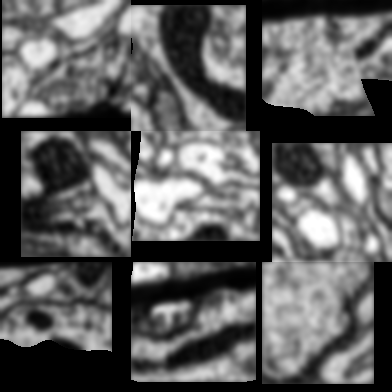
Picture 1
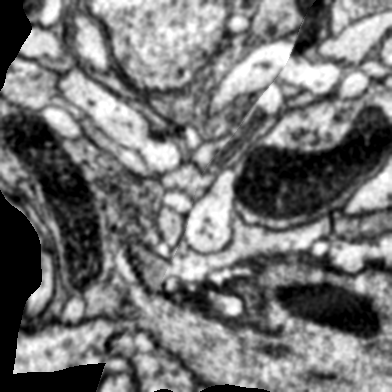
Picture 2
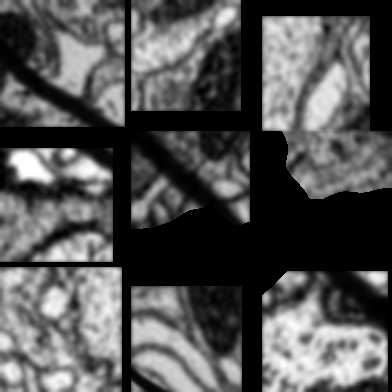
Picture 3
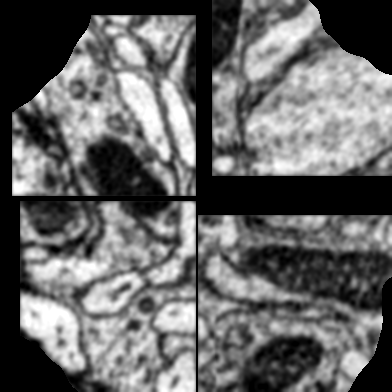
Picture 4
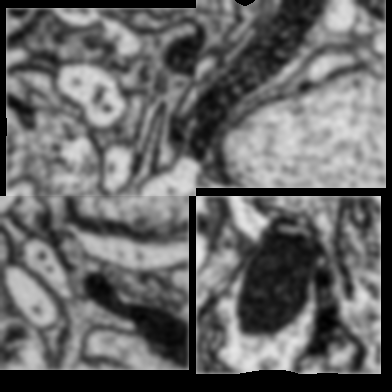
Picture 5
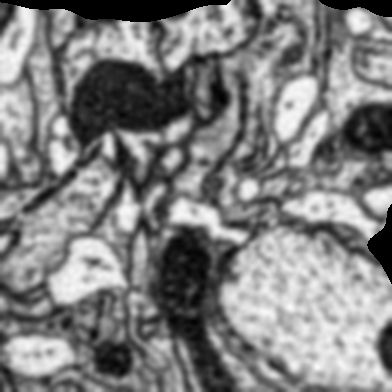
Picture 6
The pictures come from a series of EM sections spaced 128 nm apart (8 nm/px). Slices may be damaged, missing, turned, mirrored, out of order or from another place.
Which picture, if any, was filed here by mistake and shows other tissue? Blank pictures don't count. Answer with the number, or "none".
none

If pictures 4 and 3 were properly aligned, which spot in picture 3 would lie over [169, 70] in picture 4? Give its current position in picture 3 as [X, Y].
[181, 329]

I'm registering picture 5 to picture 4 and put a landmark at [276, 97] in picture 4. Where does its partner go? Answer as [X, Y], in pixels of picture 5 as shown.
[116, 212]

